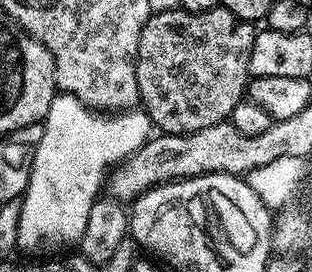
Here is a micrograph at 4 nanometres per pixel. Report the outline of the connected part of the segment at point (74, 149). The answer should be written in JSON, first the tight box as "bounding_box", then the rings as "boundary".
{"bounding_box":[16,93,154,252],"boundary":[[[63,93],[57,94],[42,126],[44,132],[36,143],[28,189],[22,196],[16,242],[21,252],[56,251],[71,243],[79,244],[86,217],[90,217],[90,209],[105,184],[106,172],[139,149],[154,131],[152,120],[143,110],[100,114]]]}

